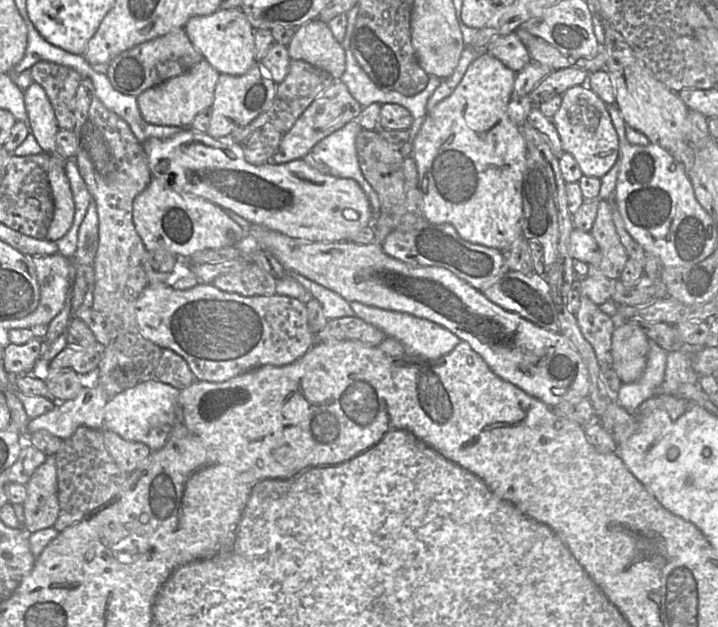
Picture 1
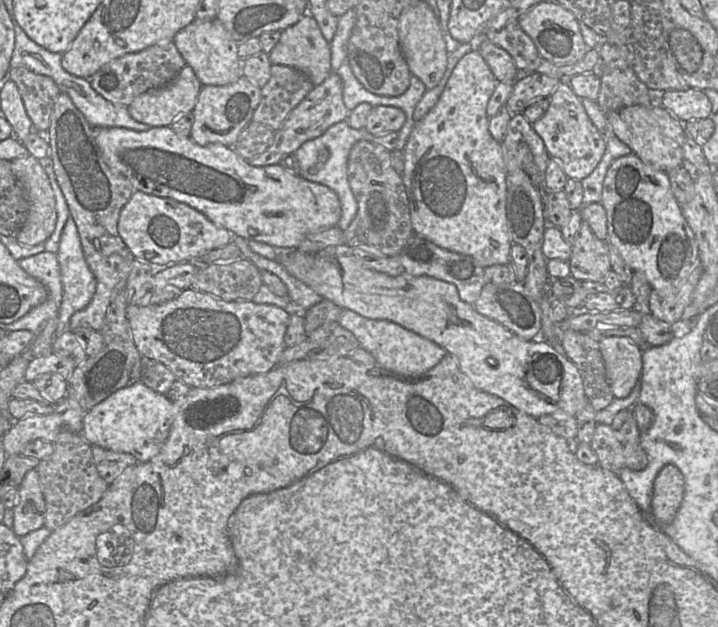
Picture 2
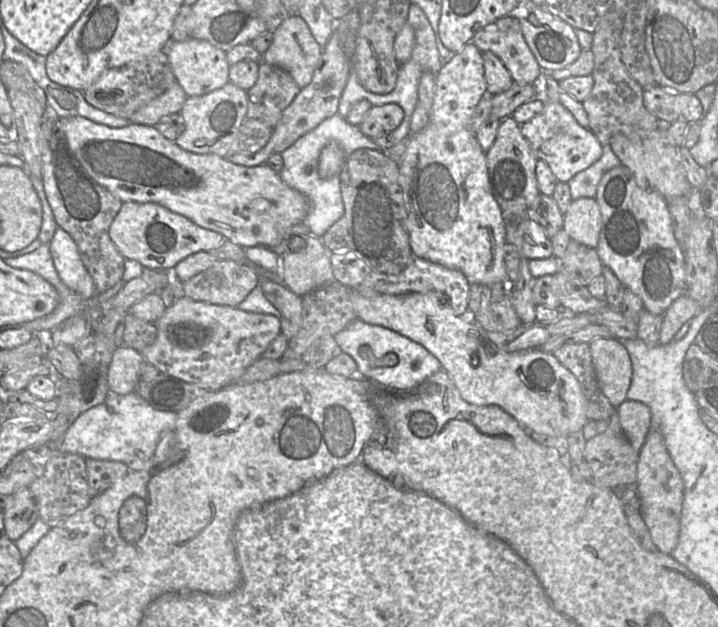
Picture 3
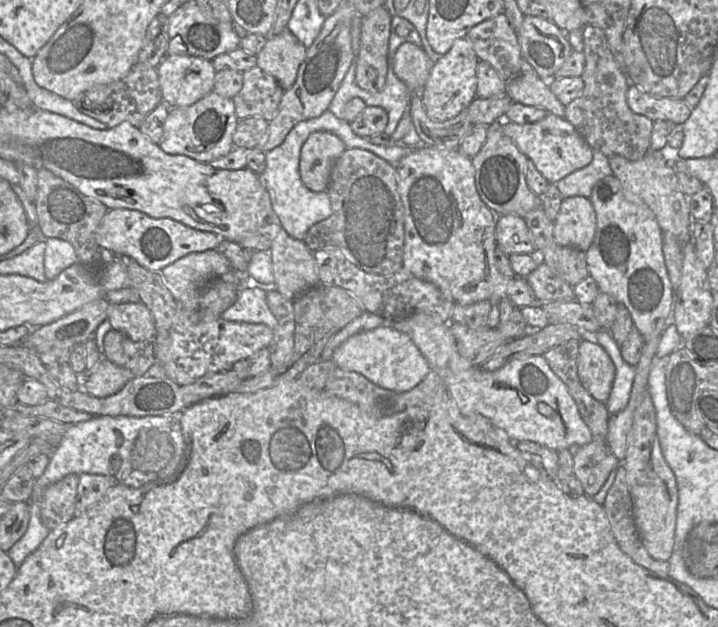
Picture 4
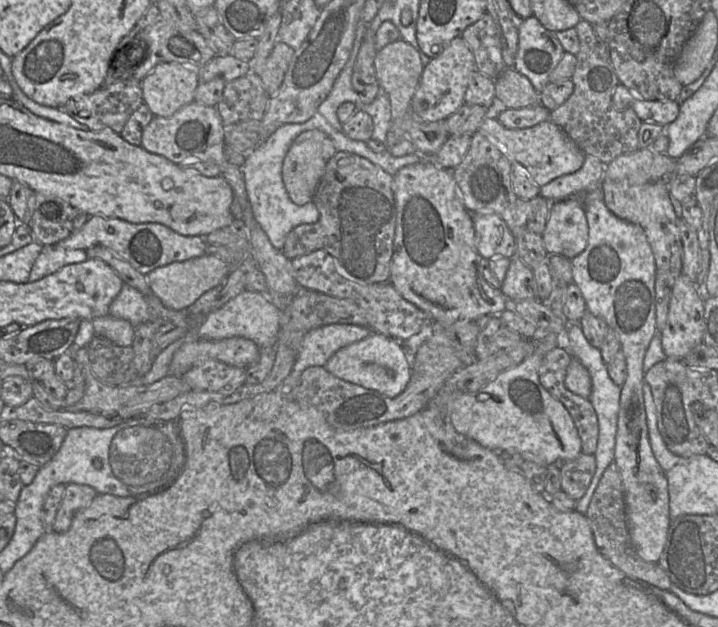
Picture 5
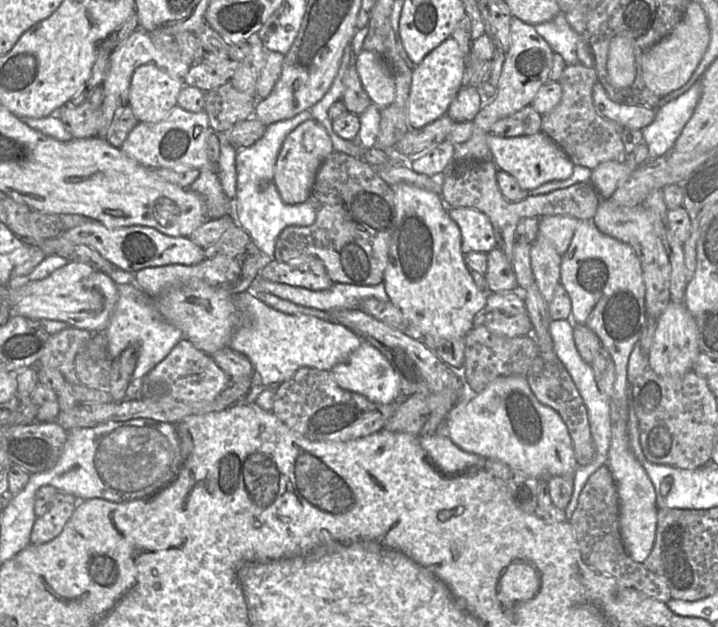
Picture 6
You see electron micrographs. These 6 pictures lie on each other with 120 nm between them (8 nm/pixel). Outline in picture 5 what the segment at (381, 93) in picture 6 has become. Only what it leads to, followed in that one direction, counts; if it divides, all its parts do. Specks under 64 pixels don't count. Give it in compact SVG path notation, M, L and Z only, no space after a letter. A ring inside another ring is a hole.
M399 39L377 52L374 66L379 86L389 96L393 120L405 116L425 67L420 50Z

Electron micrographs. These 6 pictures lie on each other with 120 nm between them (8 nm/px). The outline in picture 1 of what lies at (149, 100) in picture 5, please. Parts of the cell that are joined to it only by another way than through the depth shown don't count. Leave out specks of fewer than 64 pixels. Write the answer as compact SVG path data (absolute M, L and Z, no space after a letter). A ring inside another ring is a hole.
M239 8L219 9L210 15L190 18L183 28L203 60L206 60L219 74L241 76L256 64L255 30Z

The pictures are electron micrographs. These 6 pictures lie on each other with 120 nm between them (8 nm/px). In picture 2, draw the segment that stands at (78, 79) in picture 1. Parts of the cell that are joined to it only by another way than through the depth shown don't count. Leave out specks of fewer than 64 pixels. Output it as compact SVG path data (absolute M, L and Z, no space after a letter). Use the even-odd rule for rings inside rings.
M10 68L6 77L16 84L34 130L48 132L51 115L61 94L55 82L26 68Z

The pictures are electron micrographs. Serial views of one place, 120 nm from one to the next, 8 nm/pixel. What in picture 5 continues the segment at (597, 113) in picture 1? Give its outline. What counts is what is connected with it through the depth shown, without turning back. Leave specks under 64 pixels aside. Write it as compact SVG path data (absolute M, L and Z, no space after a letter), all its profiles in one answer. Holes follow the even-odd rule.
M486 116L478 132L482 133L512 163L523 165L540 187L558 177L578 171L585 161L585 154L575 142L549 119L531 128L514 130L504 127L497 118Z

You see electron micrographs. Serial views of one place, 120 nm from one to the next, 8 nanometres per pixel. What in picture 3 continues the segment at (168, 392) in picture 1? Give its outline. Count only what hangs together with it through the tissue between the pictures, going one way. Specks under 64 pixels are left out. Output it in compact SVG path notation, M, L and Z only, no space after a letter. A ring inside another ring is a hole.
M134 391L126 395L109 394L105 401L80 414L58 443L56 450L78 454L86 459L123 462L130 471L149 471L162 465L174 448L177 415L173 412L156 410Z

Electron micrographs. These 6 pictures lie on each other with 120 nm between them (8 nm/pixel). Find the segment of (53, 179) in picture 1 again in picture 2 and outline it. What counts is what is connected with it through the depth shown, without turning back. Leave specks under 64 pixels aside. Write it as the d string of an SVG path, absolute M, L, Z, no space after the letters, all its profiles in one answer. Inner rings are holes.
M28 155L26 158L12 160L11 168L16 179L23 187L28 200L26 220L16 233L15 238L19 243L27 246L35 246L44 243L52 235L57 222L55 195L49 177L41 161L32 155Z

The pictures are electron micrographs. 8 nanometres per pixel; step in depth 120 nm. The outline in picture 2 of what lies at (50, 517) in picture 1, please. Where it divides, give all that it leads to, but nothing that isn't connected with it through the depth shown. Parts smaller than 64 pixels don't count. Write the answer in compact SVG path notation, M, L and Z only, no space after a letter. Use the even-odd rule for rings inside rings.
M28 471L18 487L18 501L13 507L13 532L17 537L44 526L46 504L42 493L38 472Z

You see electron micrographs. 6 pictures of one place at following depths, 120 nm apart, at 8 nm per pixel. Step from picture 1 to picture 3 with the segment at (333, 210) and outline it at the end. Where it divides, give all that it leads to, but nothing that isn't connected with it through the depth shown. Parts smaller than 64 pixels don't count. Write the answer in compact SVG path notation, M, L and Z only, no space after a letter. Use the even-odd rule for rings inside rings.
M68 116L58 119L57 128L64 134L70 152L88 175L121 202L159 204L202 228L222 234L243 248L277 245L291 227L302 223L306 215L306 198L287 186L279 173L267 165L245 167L216 154L186 151L175 141L165 138L154 126L130 123L111 128L84 117Z

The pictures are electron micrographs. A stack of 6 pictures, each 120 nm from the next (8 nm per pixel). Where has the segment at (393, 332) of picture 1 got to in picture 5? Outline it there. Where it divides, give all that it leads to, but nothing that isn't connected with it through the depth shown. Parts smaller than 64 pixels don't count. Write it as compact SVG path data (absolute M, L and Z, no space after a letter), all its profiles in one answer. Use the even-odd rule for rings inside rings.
M372 332L367 338L352 343L336 352L324 366L334 376L374 390L387 397L400 395L411 378L411 357L400 341L381 333Z

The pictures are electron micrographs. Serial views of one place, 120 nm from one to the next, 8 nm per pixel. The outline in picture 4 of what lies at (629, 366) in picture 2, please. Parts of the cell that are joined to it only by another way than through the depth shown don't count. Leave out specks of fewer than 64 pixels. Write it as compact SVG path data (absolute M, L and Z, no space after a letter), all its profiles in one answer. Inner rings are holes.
M594 338L580 340L578 376L584 388L593 398L606 403L615 378L615 365Z

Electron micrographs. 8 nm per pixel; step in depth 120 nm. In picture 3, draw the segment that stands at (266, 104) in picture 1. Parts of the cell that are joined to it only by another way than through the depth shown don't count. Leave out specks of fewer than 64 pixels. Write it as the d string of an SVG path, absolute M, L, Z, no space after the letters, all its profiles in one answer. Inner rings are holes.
M231 83L202 96L188 97L179 112L185 128L175 142L192 153L227 157L236 151L238 131L246 120L246 112L247 91Z

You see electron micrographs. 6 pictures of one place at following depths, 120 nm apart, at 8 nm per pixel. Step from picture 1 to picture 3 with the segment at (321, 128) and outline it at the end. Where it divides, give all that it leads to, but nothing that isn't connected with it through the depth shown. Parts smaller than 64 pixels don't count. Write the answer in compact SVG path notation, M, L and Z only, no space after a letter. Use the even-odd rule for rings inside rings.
M337 29L332 33L322 49L321 60L315 69L311 82L300 90L291 104L283 111L267 144L255 153L234 151L226 159L234 164L253 167L266 163L274 154L281 154L292 146L301 136L310 132L325 119L337 114L339 101L349 77L349 62L345 56L341 33Z

